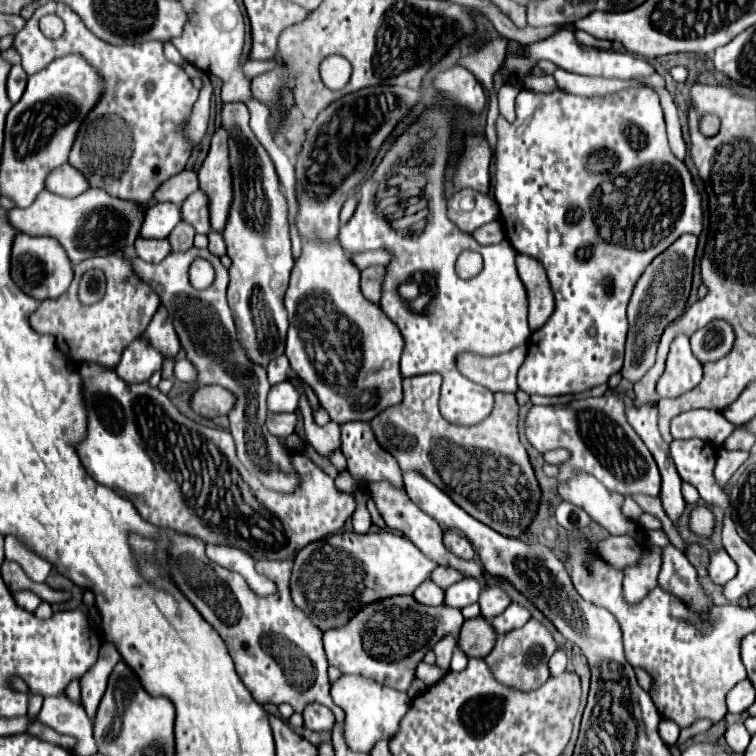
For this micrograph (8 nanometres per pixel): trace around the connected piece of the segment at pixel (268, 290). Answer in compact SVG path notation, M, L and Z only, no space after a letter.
M226 103L222 107L222 125L230 135L230 161L232 161L232 179L234 179L234 203L230 209L230 217L224 229L224 241L228 245L228 257L232 259L230 267L230 285L228 285L228 303L234 313L234 321L238 327L238 339L244 345L248 357L258 365L268 365L272 359L284 353L286 331L288 331L288 315L284 309L284 293L288 289L290 271L294 267L292 251L290 251L290 223L288 223L288 207L286 199L278 189L278 175L274 171L272 159L266 149L258 143L256 135L248 127L248 107L244 103Z

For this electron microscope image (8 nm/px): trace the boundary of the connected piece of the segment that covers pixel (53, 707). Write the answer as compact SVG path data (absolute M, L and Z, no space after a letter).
M66 695L46 697L36 720L52 727L58 733L72 733L80 729L80 721L90 721L84 713L82 703L70 701Z

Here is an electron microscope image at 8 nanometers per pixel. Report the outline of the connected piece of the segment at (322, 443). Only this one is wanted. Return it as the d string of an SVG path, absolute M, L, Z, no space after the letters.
M290 375L288 381L298 389L300 393L300 413L304 417L304 431L306 431L306 441L322 455L322 457L330 457L336 449L340 449L340 425L330 421L328 425L320 427L314 423L312 419L312 407L308 403L308 397L306 397L306 391L304 387L300 385L300 379L296 375Z

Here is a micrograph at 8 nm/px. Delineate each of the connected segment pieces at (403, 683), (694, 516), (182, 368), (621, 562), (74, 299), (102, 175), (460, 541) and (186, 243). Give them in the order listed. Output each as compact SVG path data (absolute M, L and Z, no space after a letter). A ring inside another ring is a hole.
M390 597L366 605L346 627L326 631L324 649L328 663L342 673L364 675L382 685L390 685L392 689L408 691L408 685L414 681L416 665L442 637L458 633L462 623L464 617L460 609L446 605L426 607L414 601L414 597Z
M698 505L696 509L692 509L690 521L688 521L688 529L692 533L696 533L698 537L704 537L704 539L712 539L714 525L716 525L716 519L714 519L714 513L710 511L710 507Z
M180 359L180 361L176 361L176 365L174 365L174 377L176 377L178 381L194 383L194 381L196 381L196 369L192 367L190 361Z
M606 537L602 541L596 541L596 553L608 561L608 565L616 569L624 569L628 565L638 563L642 549L630 539L630 537Z
M112 253L106 257L92 257L74 265L74 281L68 287L68 293L56 299L40 301L38 309L30 317L30 325L38 333L54 335L60 349L68 353L72 363L98 363L106 369L114 369L120 361L122 351L146 331L158 307L160 299L152 291L152 287L144 281L138 281L138 277L132 271L132 265L122 253ZM94 267L106 273L108 289L100 303L86 307L78 301L78 281L86 269Z
M48 3L40 5L26 21L14 39L14 47L22 55L22 67L28 75L36 73L38 67L46 67L56 57L72 53L84 57L100 73L104 97L96 103L96 109L84 117L84 125L80 125L80 133L68 155L68 163L88 177L90 187L104 189L112 197L148 205L156 185L186 167L194 149L184 141L184 121L188 121L188 113L198 99L198 89L180 65L164 59L160 41L122 47L108 45L92 35L68 5ZM48 13L56 13L66 23L66 31L58 39L44 37L38 27L38 19ZM146 83L154 83L154 89L148 91Z
M446 531L444 533L444 545L450 549L450 553L454 553L460 559L474 559L474 555L476 555L470 541L456 531Z
M180 221L180 225L176 225L176 229L172 229L172 233L168 235L168 241L172 245L172 251L178 253L178 251L188 251L192 247L192 241L194 241L194 235L196 231L192 229L192 225Z

